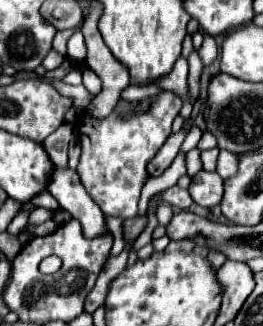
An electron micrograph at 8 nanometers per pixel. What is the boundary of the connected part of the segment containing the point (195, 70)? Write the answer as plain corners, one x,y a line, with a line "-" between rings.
194,49
192,55
188,57
188,65
190,65
190,75
188,75
188,83
190,83
190,91
192,91
192,97
198,95
198,77
202,73
202,59
198,55
198,51

